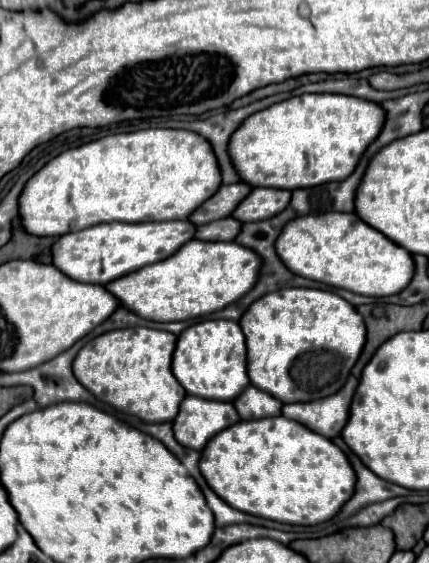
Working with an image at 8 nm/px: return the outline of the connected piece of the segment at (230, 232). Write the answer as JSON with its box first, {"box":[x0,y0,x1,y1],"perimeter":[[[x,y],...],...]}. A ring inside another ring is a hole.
{"box":[198,216,242,240],"perimeter":[[[228,216],[222,220],[214,220],[210,224],[198,226],[198,240],[234,240],[242,230],[242,222]]]}

